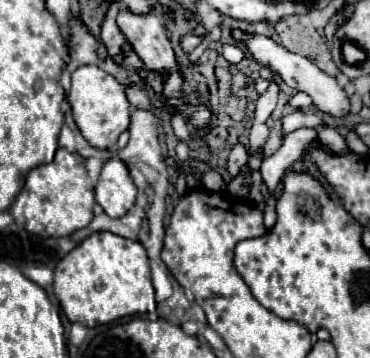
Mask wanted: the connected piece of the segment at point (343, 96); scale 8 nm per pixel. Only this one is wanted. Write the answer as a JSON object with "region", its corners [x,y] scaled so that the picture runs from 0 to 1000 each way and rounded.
{"region":[[[638,84],[627,95],[643,117],[659,117],[665,134],[681,145],[681,162],[697,168],[703,179],[724,184],[730,201],[741,212],[757,212],[784,246],[805,251],[805,257],[827,257],[838,263],[843,285],[849,285],[849,302],[859,313],[876,313],[876,318],[892,318],[897,330],[919,330],[919,335],[935,335],[946,324],[946,274],[941,263],[930,257],[930,246],[908,229],[908,218],[886,212],[881,201],[865,201],[865,190],[854,190],[854,179],[843,179],[832,162],[822,156],[805,156],[805,151],[789,151],[778,145],[773,134],[751,128],[735,106],[724,101],[686,101],[686,95],[659,95],[649,84]]]}

